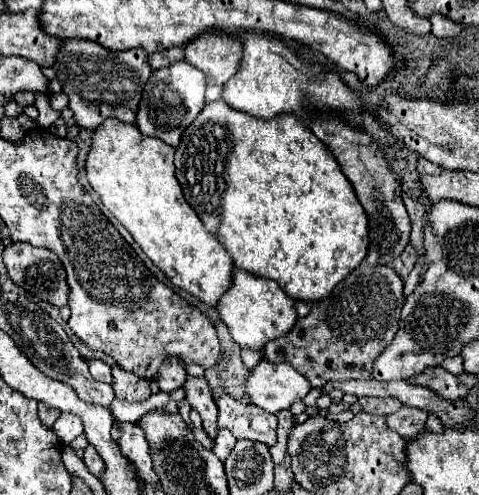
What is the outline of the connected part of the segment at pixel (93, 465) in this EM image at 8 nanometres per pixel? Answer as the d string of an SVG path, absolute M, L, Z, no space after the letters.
M91 444L84 450L83 462L89 472L94 474L96 478L100 478L104 474L104 470L106 470L106 464L104 464L102 456L96 452L94 446Z

